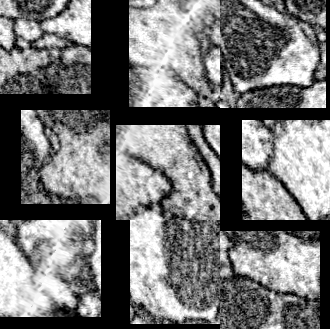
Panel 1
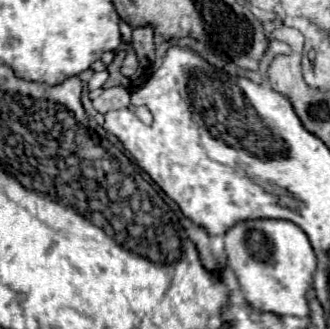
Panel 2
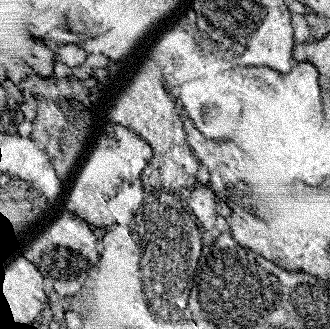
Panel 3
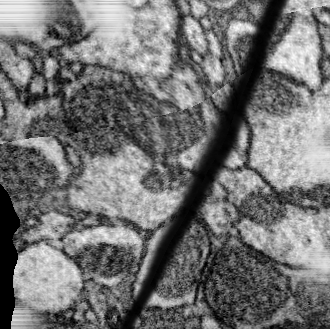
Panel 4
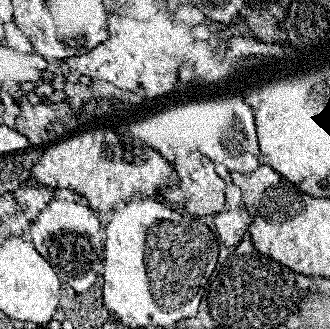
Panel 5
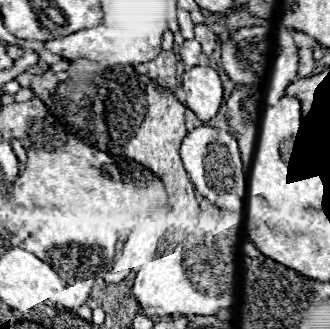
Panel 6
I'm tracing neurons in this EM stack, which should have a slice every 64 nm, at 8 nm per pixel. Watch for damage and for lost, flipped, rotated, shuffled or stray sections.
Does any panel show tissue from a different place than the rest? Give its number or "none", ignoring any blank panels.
2

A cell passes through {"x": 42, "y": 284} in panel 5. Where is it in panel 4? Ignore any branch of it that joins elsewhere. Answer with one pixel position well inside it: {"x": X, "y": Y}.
{"x": 46, "y": 281}

